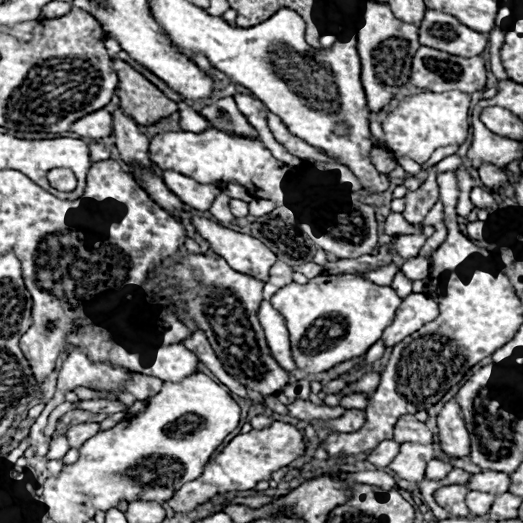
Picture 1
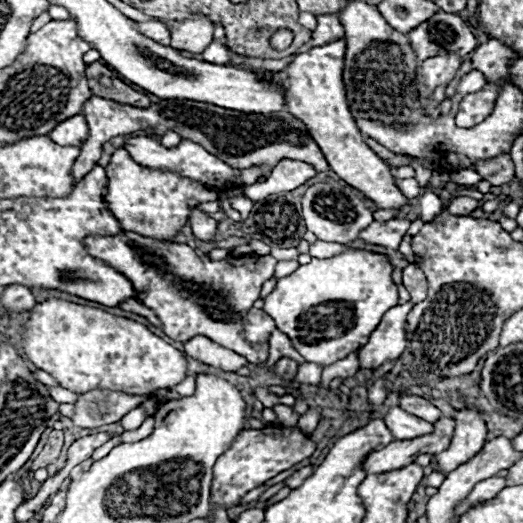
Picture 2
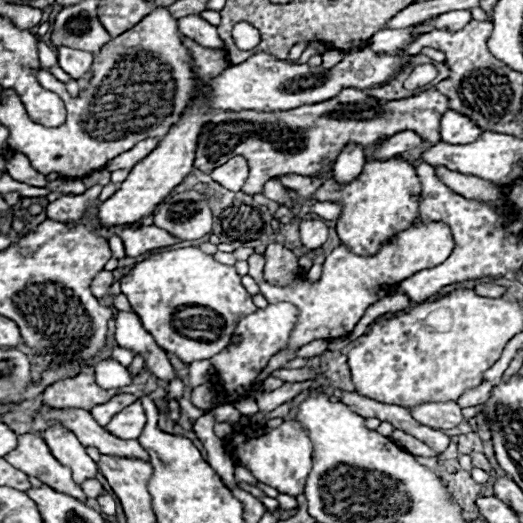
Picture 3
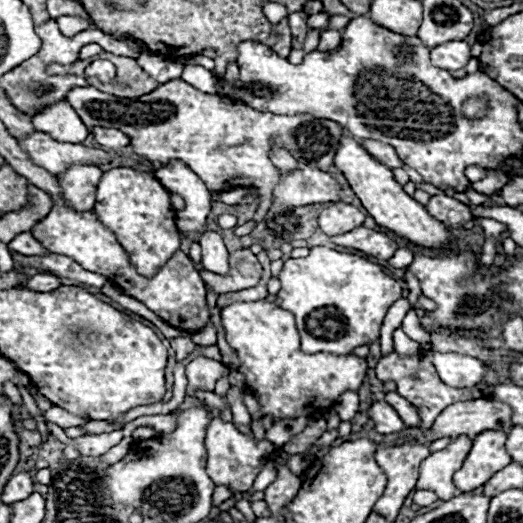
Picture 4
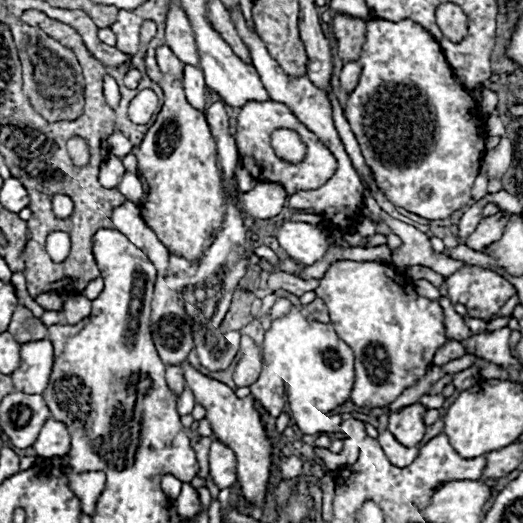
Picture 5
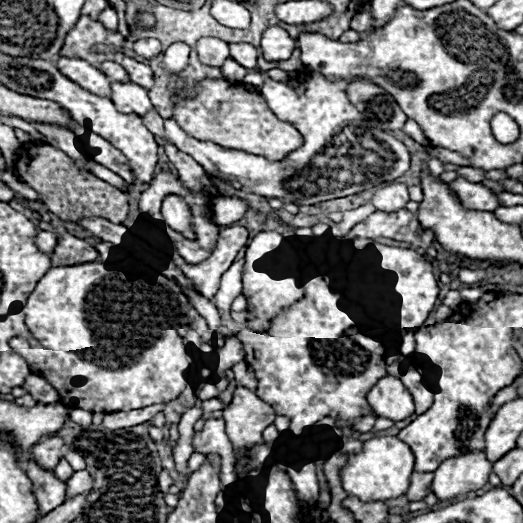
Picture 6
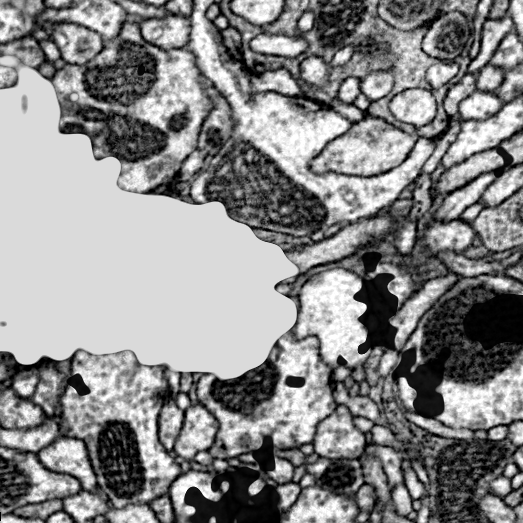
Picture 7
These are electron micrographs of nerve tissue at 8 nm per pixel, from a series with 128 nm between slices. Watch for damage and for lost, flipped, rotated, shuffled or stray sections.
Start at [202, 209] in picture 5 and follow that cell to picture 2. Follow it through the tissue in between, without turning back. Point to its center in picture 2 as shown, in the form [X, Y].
[245, 141]

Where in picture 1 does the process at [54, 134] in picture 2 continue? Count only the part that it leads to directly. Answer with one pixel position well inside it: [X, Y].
[96, 125]

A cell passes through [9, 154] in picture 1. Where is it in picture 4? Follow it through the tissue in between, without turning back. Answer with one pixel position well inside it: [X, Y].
[54, 157]

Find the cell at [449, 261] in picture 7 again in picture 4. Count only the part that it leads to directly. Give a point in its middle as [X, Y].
[41, 283]

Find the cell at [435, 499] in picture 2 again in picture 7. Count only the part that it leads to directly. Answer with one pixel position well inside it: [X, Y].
[69, 456]

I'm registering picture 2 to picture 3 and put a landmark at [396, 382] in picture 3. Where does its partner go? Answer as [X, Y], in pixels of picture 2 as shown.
[126, 382]

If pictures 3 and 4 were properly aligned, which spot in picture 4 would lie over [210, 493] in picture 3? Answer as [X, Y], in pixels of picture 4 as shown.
[312, 493]

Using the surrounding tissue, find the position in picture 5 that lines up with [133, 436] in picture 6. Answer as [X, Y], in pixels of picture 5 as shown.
[504, 179]

